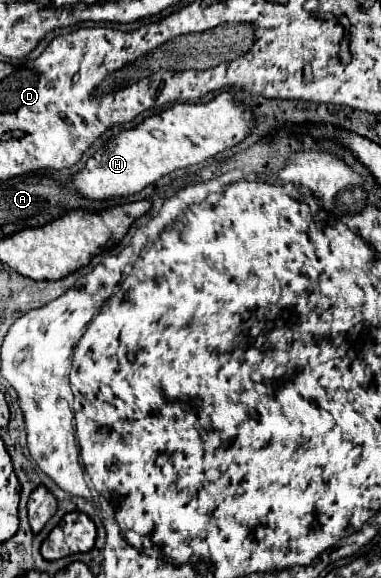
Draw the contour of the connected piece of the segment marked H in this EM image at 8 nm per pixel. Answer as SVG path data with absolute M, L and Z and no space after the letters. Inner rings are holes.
M227 92L207 104L175 104L157 116L145 118L139 126L109 138L107 144L87 160L85 168L73 174L63 186L77 190L79 196L91 202L131 196L173 170L189 168L235 146L247 136L251 118L249 108L233 102L233 96Z

